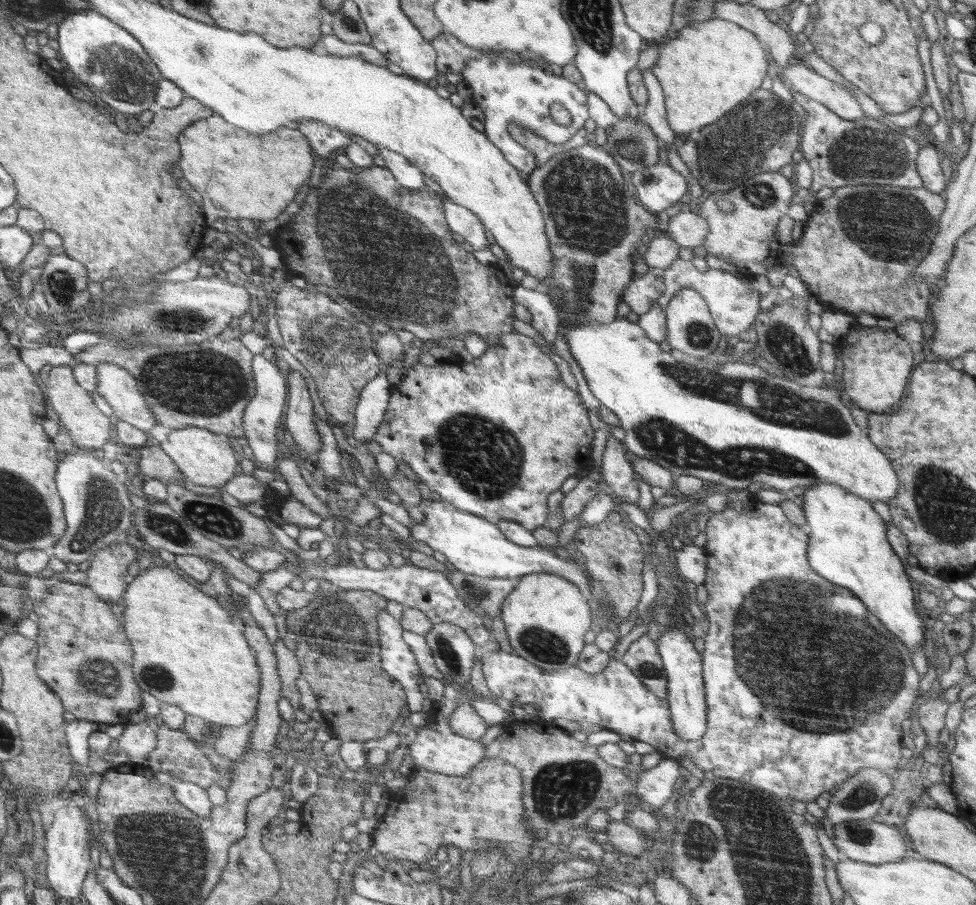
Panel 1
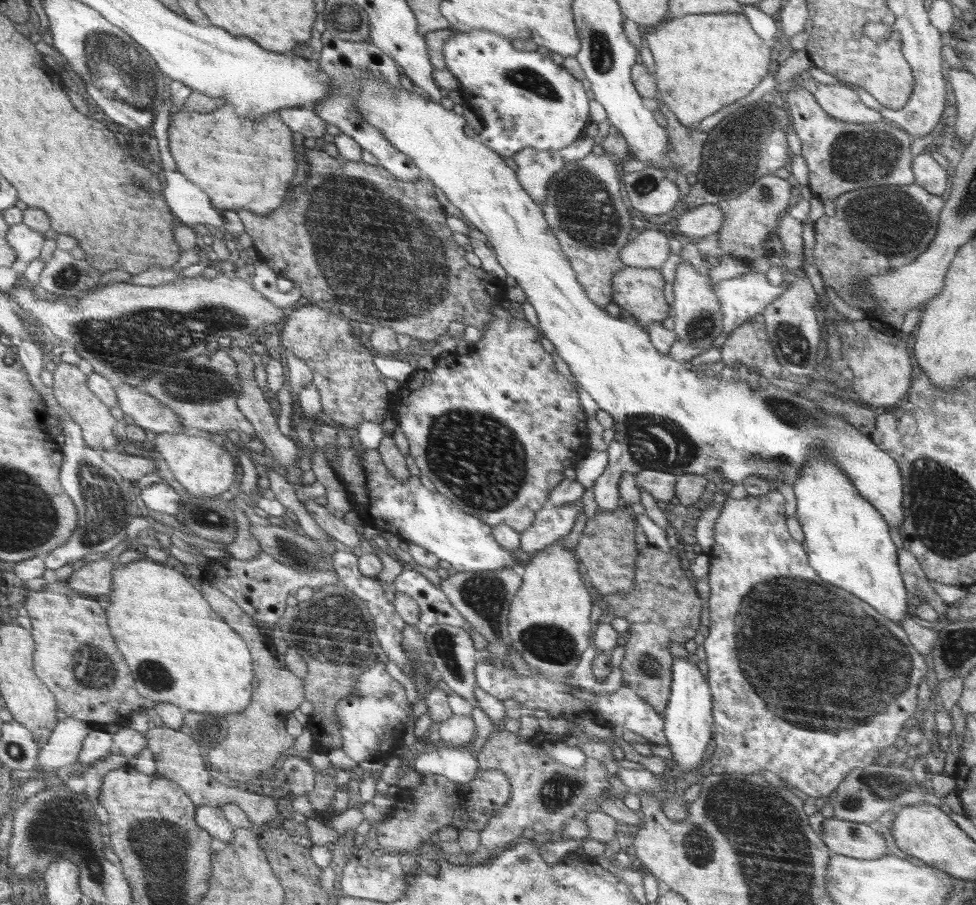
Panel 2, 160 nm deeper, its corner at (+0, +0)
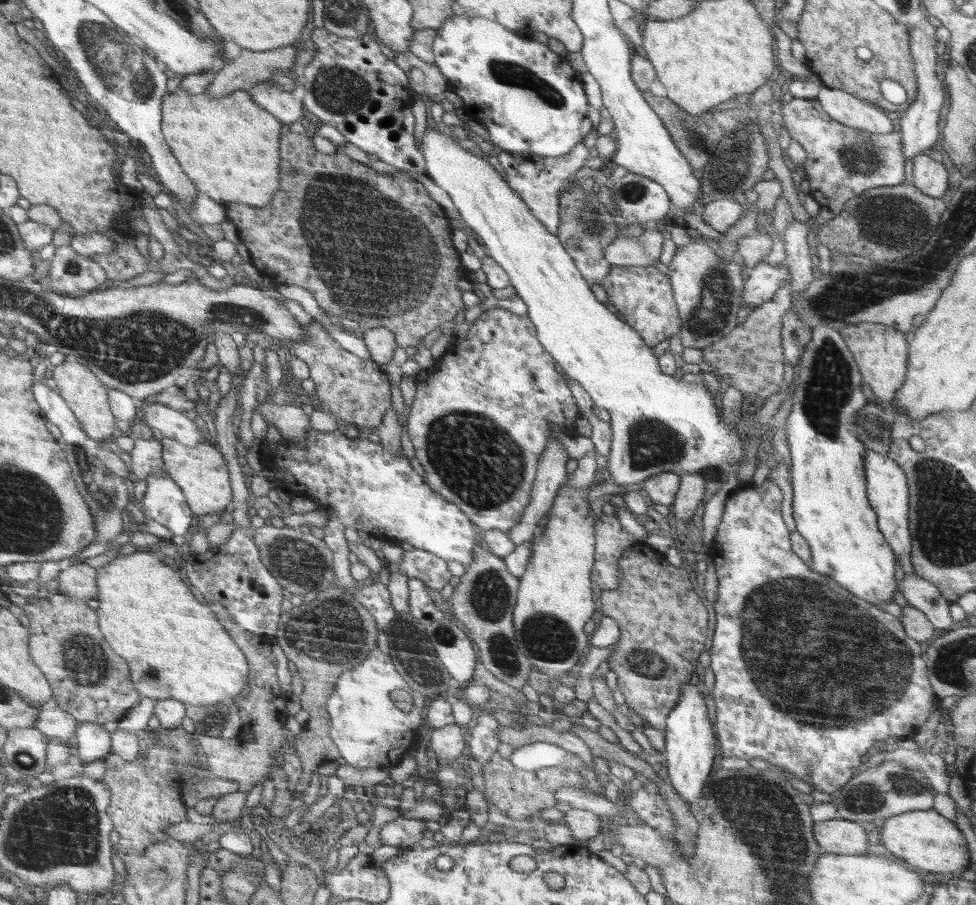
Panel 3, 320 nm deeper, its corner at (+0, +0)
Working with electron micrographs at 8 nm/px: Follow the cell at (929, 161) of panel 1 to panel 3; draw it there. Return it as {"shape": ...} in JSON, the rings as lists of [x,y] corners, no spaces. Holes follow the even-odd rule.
{"shape":[[[924,154],[913,159],[912,184],[924,194],[946,199],[950,193],[948,171],[942,161],[936,161]]]}

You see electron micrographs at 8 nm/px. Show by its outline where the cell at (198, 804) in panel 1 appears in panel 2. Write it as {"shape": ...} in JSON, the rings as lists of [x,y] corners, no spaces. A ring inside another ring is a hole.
{"shape":[[[198,806],[195,809],[195,822],[208,832],[210,837],[220,842],[221,846],[230,843],[234,836],[235,830],[226,820],[221,807]]]}

